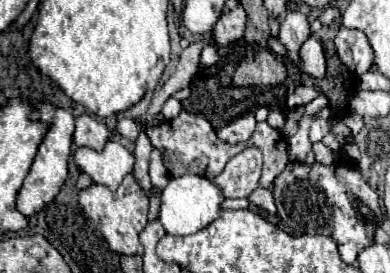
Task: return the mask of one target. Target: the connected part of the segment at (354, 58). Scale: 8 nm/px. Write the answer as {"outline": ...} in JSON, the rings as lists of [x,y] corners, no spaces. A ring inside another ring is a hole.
{"outline":[[[340,26],[340,32],[334,38],[334,44],[336,44],[336,52],[338,52],[340,60],[346,64],[346,68],[350,72],[360,76],[370,70],[374,54],[372,54],[370,42],[364,36],[364,32],[348,30],[348,28]]]}

